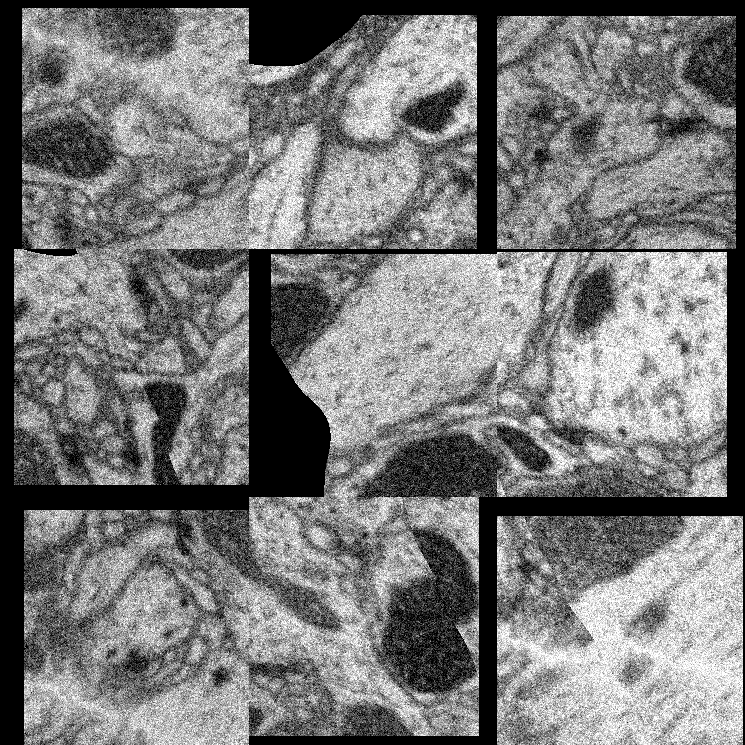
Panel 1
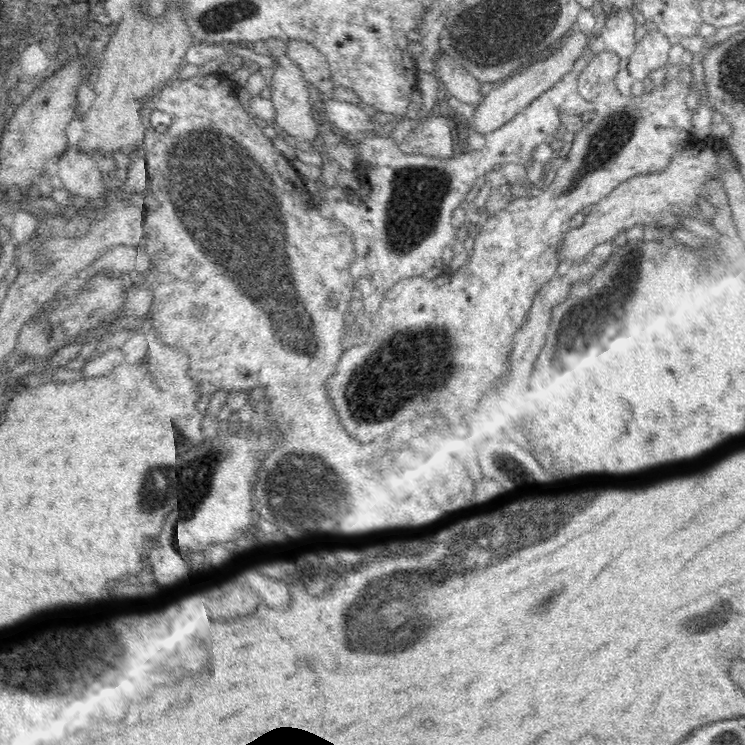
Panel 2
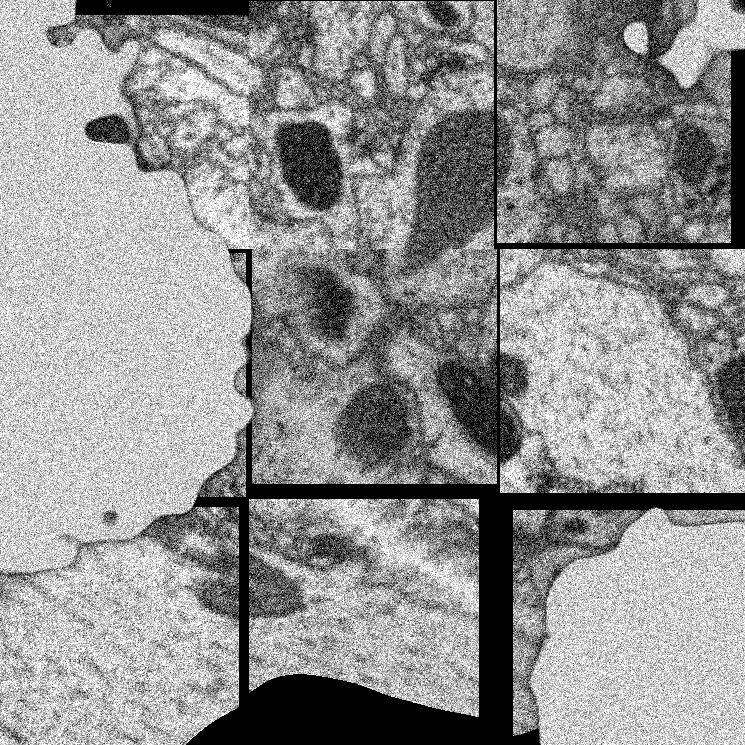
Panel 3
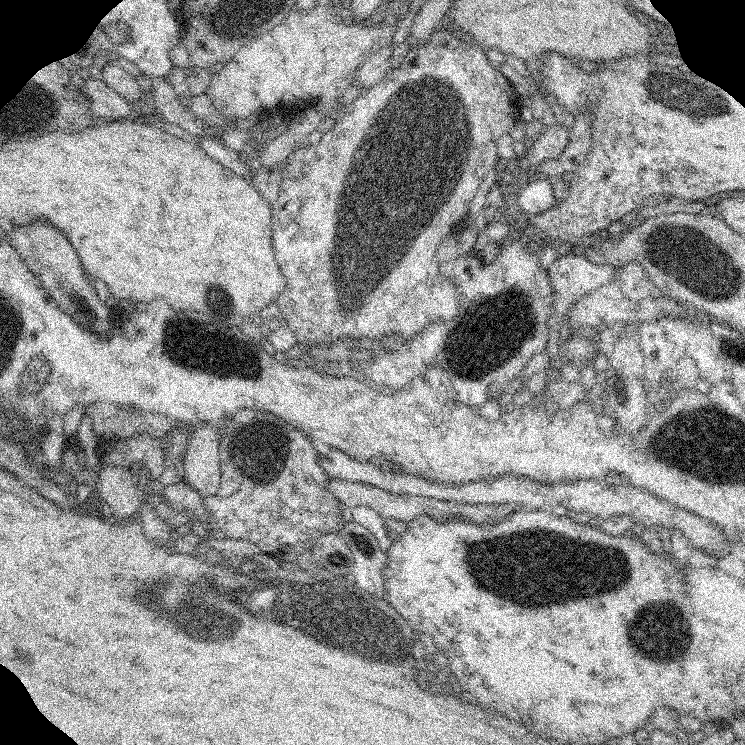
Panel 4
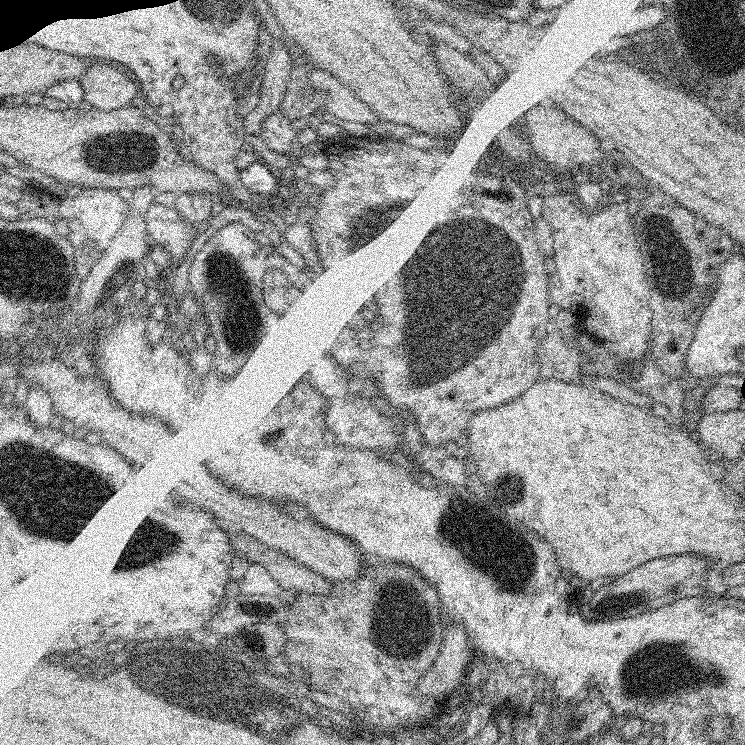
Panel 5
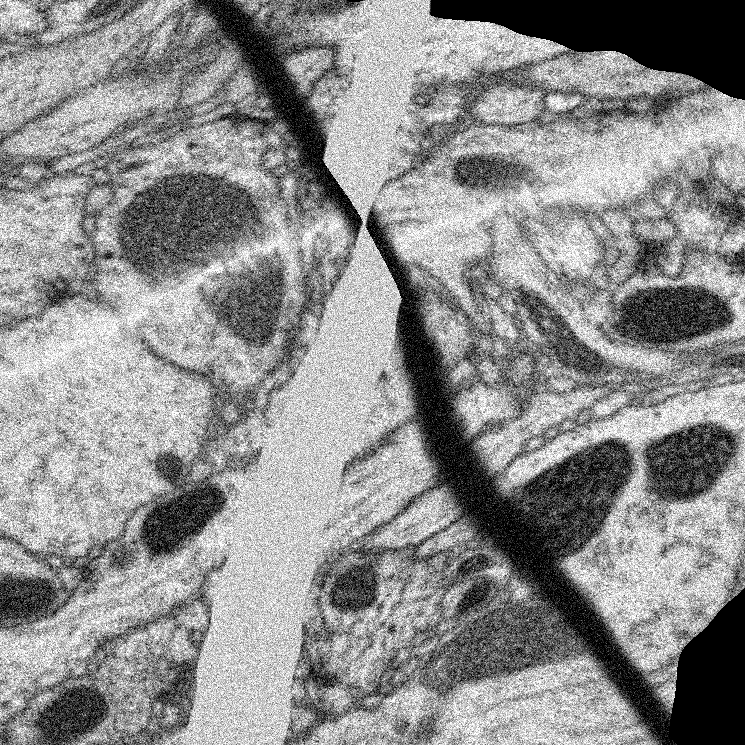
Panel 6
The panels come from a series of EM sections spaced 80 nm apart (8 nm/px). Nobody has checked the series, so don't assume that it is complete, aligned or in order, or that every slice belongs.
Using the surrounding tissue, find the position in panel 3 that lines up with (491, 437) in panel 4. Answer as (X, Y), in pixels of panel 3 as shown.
(249, 229)

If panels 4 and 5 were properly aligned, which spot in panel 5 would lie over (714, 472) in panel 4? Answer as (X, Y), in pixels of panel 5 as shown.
(12, 284)

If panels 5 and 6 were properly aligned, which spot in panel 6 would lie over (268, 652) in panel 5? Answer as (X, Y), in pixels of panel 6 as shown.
(456, 608)

